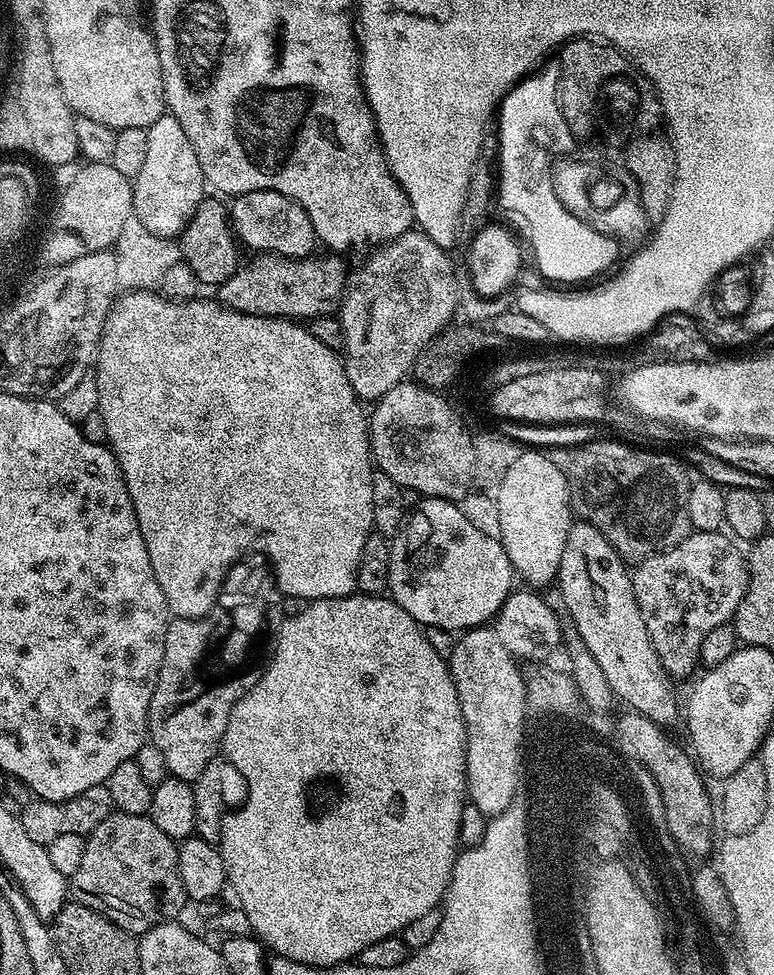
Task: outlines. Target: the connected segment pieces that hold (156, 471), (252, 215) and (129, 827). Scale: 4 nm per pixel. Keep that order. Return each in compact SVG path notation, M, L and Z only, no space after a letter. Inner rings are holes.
M156 290L125 292L113 303L112 310L106 318L104 333L100 339L100 348L97 350L97 358L94 361L94 373L98 386L98 415L102 418L102 422L106 422L106 444L107 447L111 448L114 458L122 470L122 478L126 482L126 490L130 494L134 514L138 518L138 530L142 530L142 542L146 542L146 554L150 554L150 566L154 566L154 578L158 582L158 586L162 586L162 594L168 603L169 613L181 620L196 620L199 616L209 615L217 607L219 590L232 564L247 556L253 550L257 553L263 553L267 557L271 571L274 573L275 587L277 589L280 587L280 592L283 595L306 598L310 602L353 595L357 591L358 558L362 558L362 546L366 546L366 538L373 535L374 532L374 482L372 481L374 461L370 439L370 420L366 415L365 405L350 386L350 378L344 369L343 359L338 355L337 349L318 342L318 338L314 338L312 331L305 327L303 323L279 316L242 314L233 308L225 308L215 299L212 299L213 301L202 299L170 300L164 295L160 295Z
M254 190L250 194L235 197L230 204L230 223L237 241L243 247L245 244L252 254L289 256L291 260L303 260L305 256L313 255L318 248L316 231L310 222L310 214L306 214L306 210L298 206L298 202L286 198L286 194L278 194L274 190Z
M112 811L86 837L82 862L70 878L70 896L131 934L175 921L186 901L178 874L177 841L158 830L149 815Z

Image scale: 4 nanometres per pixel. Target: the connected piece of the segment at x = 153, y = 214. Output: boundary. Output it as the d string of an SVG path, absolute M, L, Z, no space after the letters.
M167 114L158 117L148 128L146 138L146 159L142 170L132 180L132 211L139 227L145 228L158 237L176 238L183 232L194 210L206 199L206 181L202 174L202 166L198 166L198 154L194 154L194 146L190 146L190 138L186 138L182 126Z

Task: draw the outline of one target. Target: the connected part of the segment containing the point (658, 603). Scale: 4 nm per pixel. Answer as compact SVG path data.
M689 531L688 536L681 544L674 548L667 548L665 552L654 554L650 558L639 561L635 565L634 571L631 573L632 585L634 586L634 598L638 602L638 606L642 610L642 622L646 622L646 630L650 634L650 642L654 646L654 650L658 654L658 658L662 662L662 666L668 671L668 675L673 678L679 676L688 676L700 664L700 647L706 634L710 634L710 630L714 630L714 626L722 626L729 623L735 617L738 606L742 602L742 598L748 589L748 562L745 553L739 552L737 541L731 535L719 532L697 532Z

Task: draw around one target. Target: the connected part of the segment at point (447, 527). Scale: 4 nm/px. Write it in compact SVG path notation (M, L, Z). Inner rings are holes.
M428 498L423 501L421 508L416 508L407 513L400 529L396 531L396 535L390 540L390 578L388 579L387 591L390 593L391 599L395 600L398 606L402 606L402 610L406 610L406 614L410 614L410 618L414 618L424 628L444 628L453 634L463 633L470 628L479 628L482 624L487 624L495 617L496 611L504 605L504 600L508 597L509 592L513 591L514 573L512 563L506 554L506 550L501 546L499 539L495 535L478 530L478 526L474 526L464 515L463 507L459 503L450 500L438 500Z

